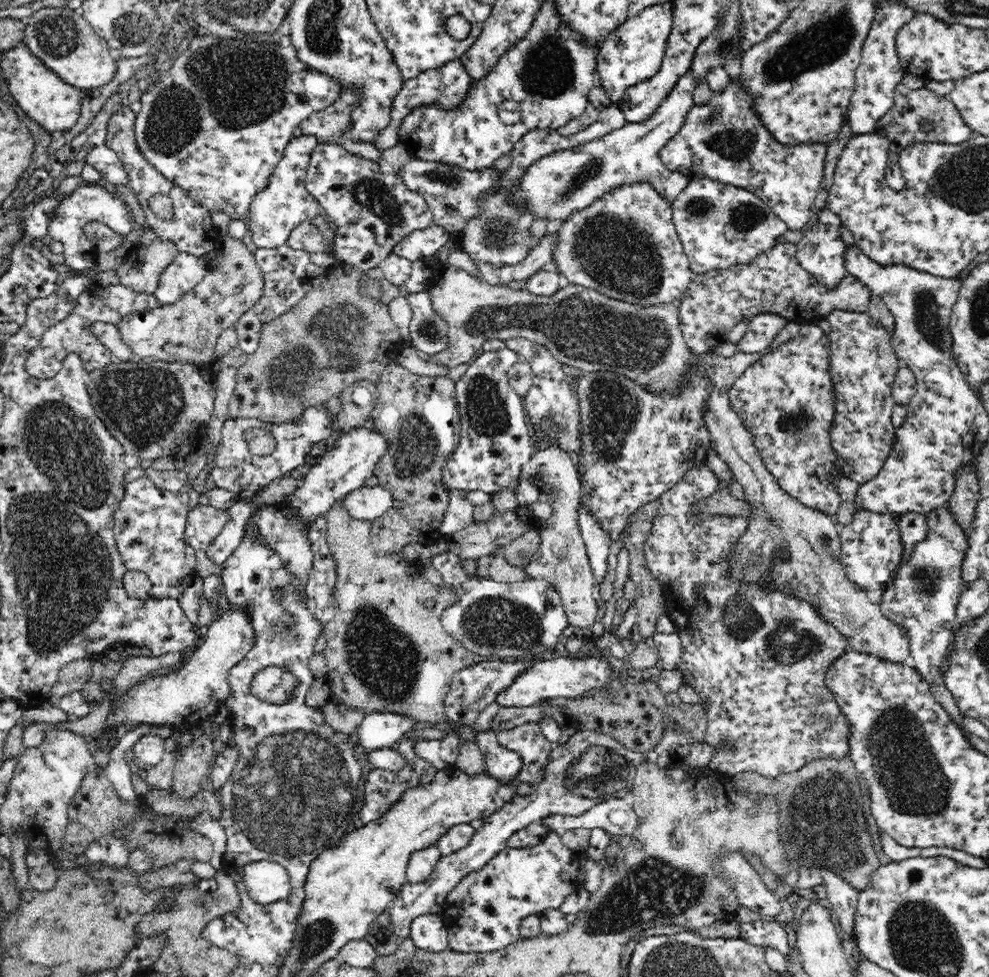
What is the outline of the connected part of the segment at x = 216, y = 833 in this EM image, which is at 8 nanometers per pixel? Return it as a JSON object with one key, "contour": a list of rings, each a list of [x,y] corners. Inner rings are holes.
{"contour":[[[202,809],[202,812],[195,816],[190,822],[191,830],[198,835],[202,835],[208,840],[211,840],[213,845],[213,856],[210,859],[211,865],[217,871],[223,869],[223,857],[226,853],[226,844],[228,837],[224,827],[220,821],[215,820],[207,809]]]}

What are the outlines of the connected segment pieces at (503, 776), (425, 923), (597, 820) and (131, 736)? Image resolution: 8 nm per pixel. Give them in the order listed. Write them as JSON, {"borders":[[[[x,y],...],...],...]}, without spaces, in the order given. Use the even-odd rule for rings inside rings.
{"borders":[[[[478,731],[475,736],[475,743],[483,753],[487,772],[500,783],[511,783],[522,768],[522,757],[500,746],[497,735],[492,731]]],[[[424,914],[412,920],[409,936],[418,949],[442,952],[449,948],[448,929],[439,914]]],[[[626,794],[610,796],[608,800],[594,805],[580,816],[553,814],[539,820],[540,826],[546,826],[557,835],[575,828],[602,828],[611,837],[625,841],[638,826],[638,815],[633,803]]],[[[138,726],[138,728],[132,729],[130,733],[124,734],[124,736],[120,738],[120,742],[117,742],[117,744],[112,747],[109,751],[109,763],[105,767],[105,771],[121,800],[131,802],[138,798],[131,781],[130,766],[124,764],[123,755],[126,754],[128,750],[131,750],[134,744],[136,744],[136,740],[138,740],[140,736],[144,736],[144,734],[157,734],[166,739],[167,737],[171,737],[173,732],[174,730],[167,728],[167,726],[160,726],[160,728]]]]}

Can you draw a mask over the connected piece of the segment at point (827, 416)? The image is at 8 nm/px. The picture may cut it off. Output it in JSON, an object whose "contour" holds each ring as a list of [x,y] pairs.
{"contour":[[[816,324],[800,325],[800,332],[780,346],[764,354],[758,362],[754,362],[737,378],[729,391],[730,406],[741,419],[749,433],[752,434],[754,447],[758,449],[768,472],[779,482],[780,489],[788,492],[792,498],[798,499],[804,506],[809,506],[826,515],[836,514],[841,499],[832,476],[840,477],[836,468],[835,454],[829,430],[834,414],[834,393],[831,377],[831,350],[829,338]]]}

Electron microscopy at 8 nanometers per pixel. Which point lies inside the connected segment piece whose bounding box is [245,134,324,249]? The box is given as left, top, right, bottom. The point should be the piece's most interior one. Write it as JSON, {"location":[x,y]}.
{"location":[284,203]}

